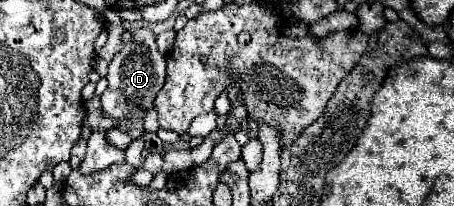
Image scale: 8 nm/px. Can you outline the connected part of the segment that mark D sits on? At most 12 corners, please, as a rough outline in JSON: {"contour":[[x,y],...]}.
{"contour":[[149,27],[113,57],[103,111],[141,137],[165,83]]}

